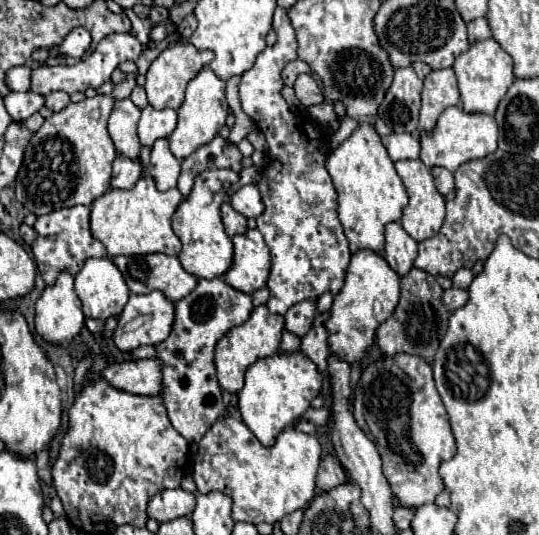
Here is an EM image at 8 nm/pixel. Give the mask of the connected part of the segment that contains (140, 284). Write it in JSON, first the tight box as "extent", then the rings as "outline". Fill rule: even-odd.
{"extent":[115,252,199,302],"outline":[[[155,252],[149,256],[117,256],[115,264],[121,270],[125,284],[129,286],[129,290],[133,294],[147,294],[151,290],[161,290],[161,292],[165,292],[167,298],[177,302],[177,300],[185,298],[187,294],[191,294],[199,282],[197,276],[183,270],[177,256],[165,256],[161,252]]]}

